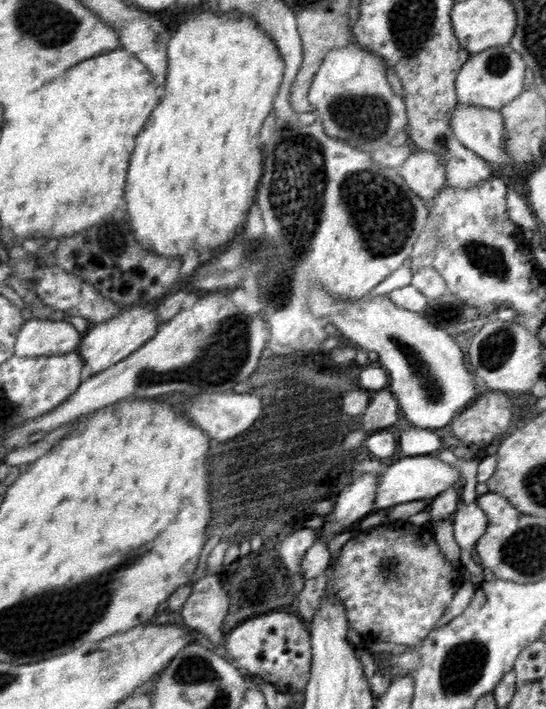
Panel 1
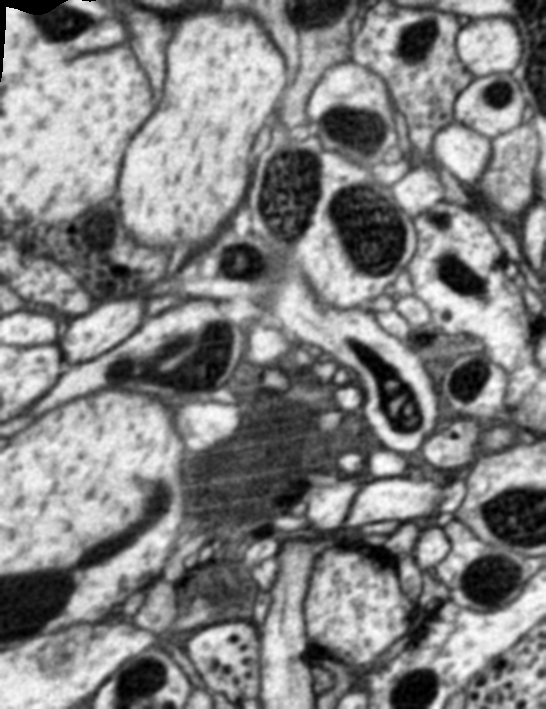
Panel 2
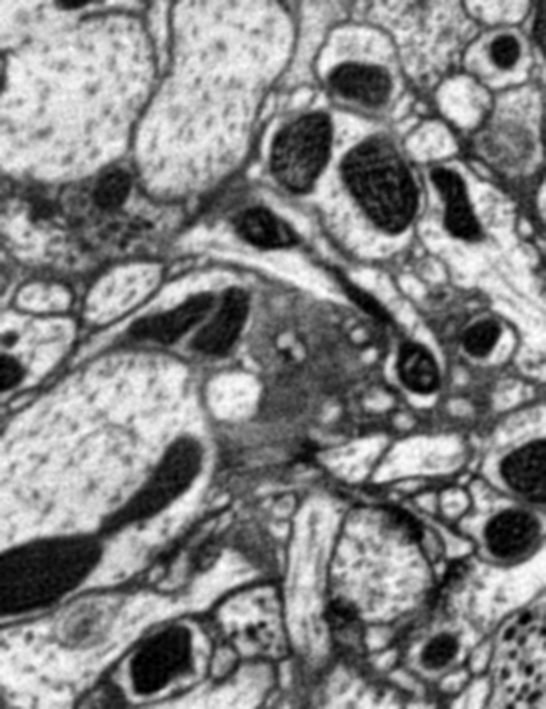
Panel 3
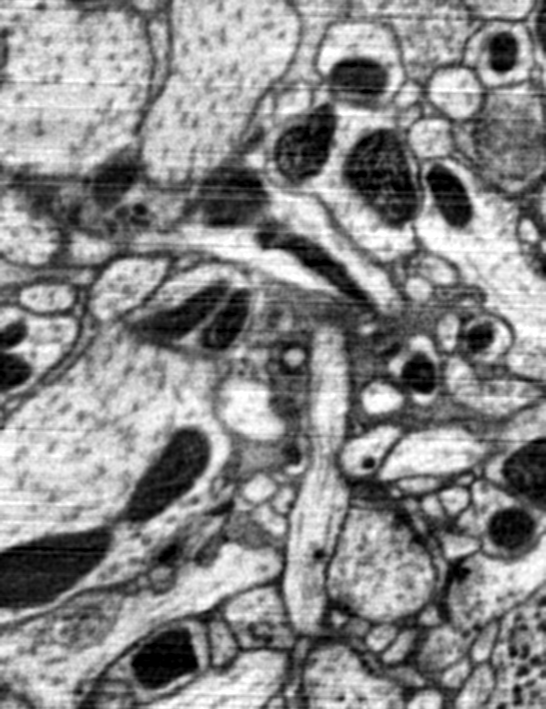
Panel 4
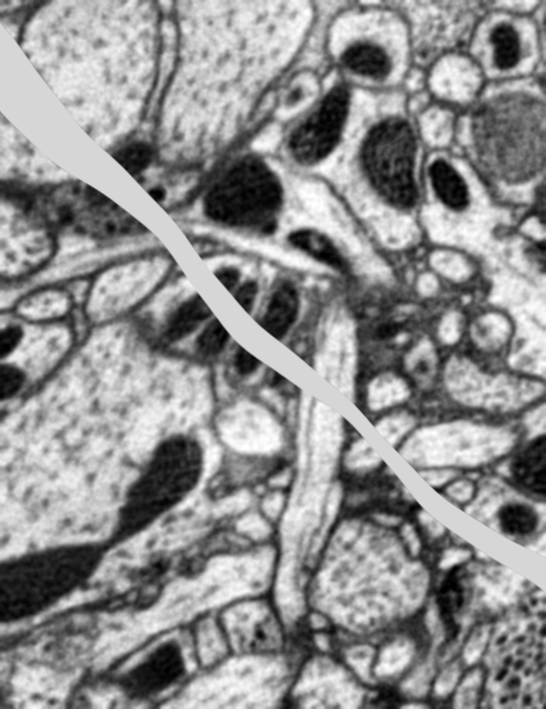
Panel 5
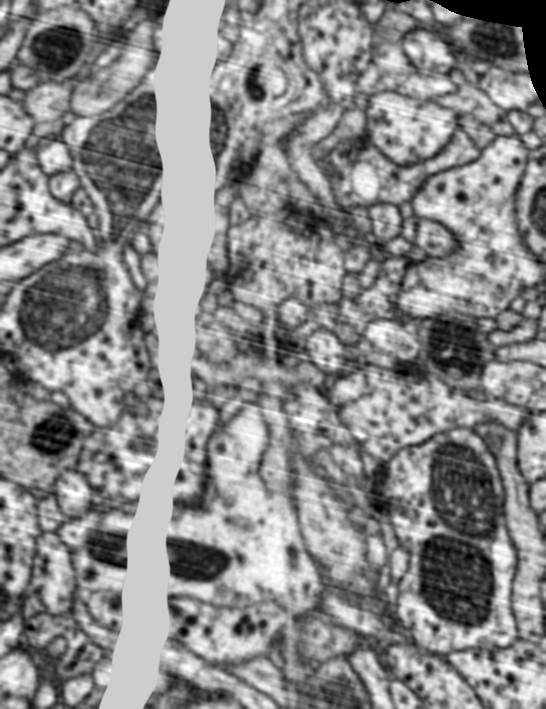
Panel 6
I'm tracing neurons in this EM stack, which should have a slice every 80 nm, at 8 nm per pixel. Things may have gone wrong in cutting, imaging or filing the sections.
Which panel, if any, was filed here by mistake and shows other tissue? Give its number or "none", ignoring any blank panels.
6

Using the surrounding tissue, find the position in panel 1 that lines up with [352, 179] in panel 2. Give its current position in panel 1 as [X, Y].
[360, 160]

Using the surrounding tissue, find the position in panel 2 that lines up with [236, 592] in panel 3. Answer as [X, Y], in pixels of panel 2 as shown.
[214, 627]

